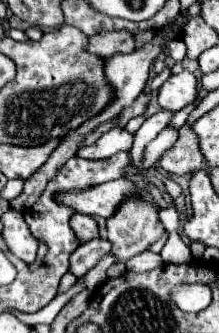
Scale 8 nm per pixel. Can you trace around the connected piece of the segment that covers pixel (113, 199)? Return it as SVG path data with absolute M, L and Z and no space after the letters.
M126 177L108 181L108 183L100 183L100 185L92 185L88 189L80 189L80 191L70 191L70 193L58 193L56 201L60 201L62 205L70 207L76 213L84 213L84 215L100 215L100 217L110 217L118 203L128 197L138 193L140 189L128 181Z

